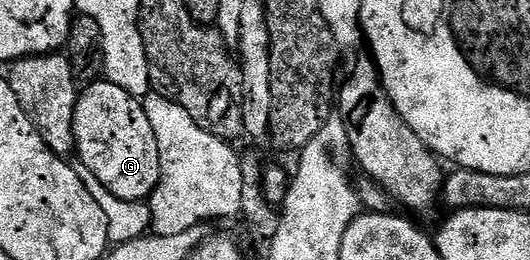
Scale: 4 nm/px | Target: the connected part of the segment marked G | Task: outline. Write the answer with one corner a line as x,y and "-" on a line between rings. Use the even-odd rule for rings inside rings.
104,79
92,80
88,85
84,93
82,90
78,94
73,111
77,161
85,164
117,199
146,202
162,173
157,135
153,135
143,101

